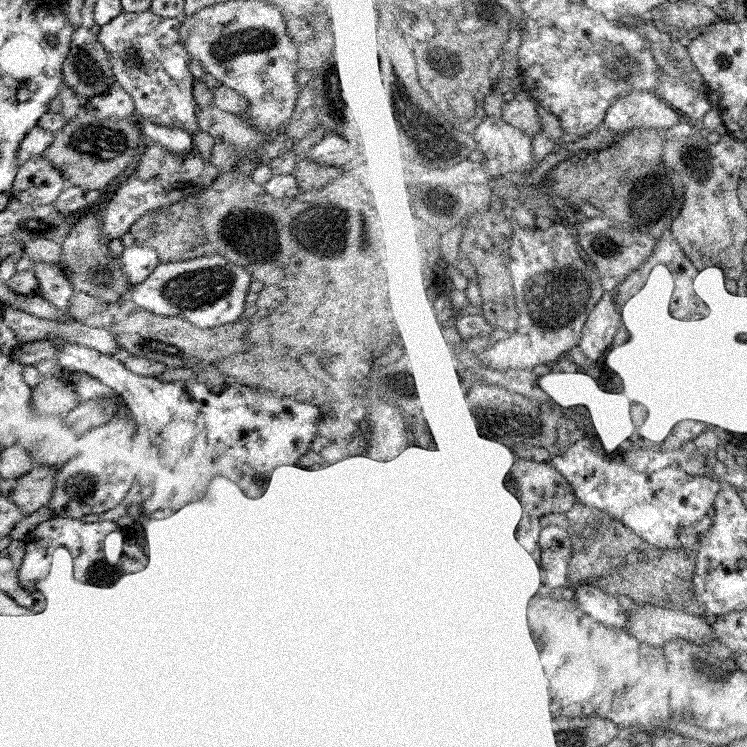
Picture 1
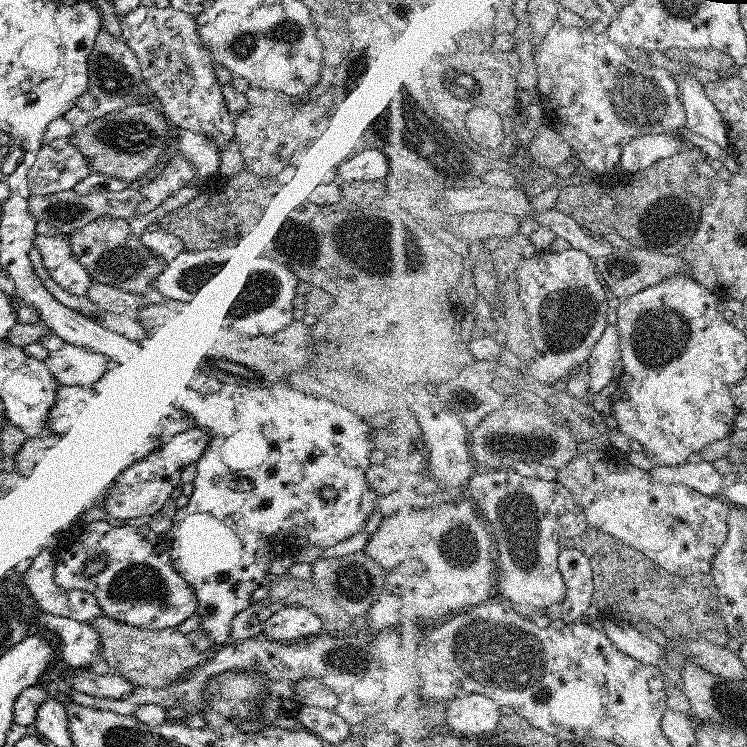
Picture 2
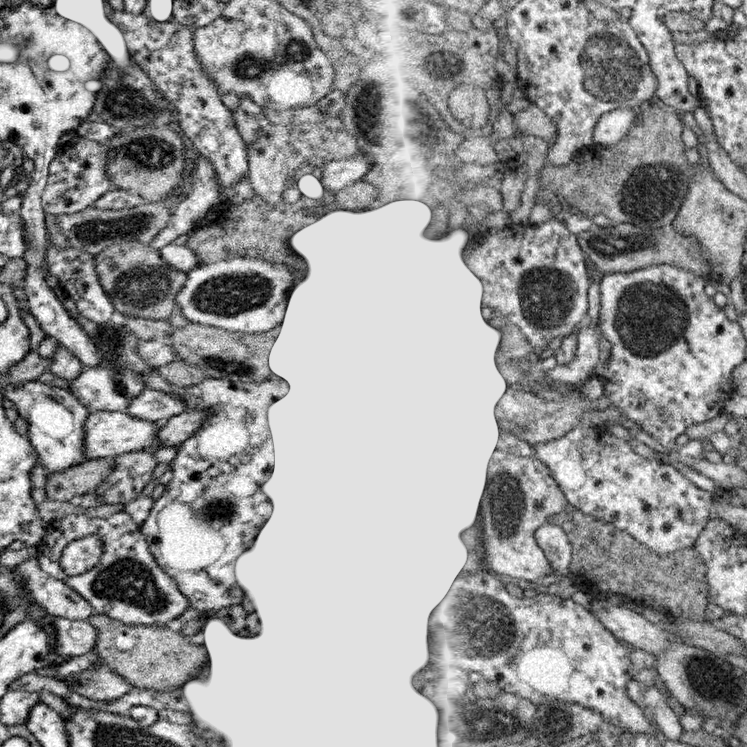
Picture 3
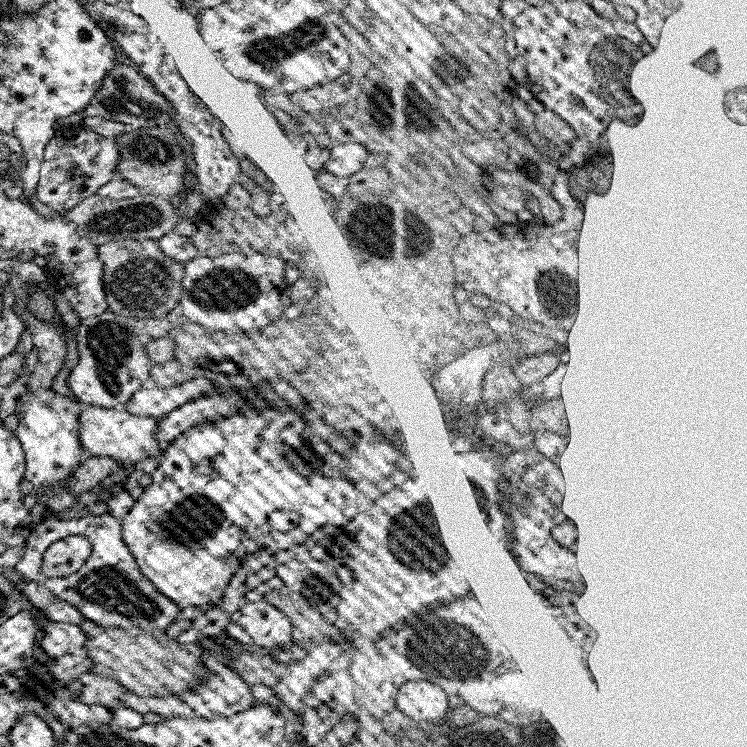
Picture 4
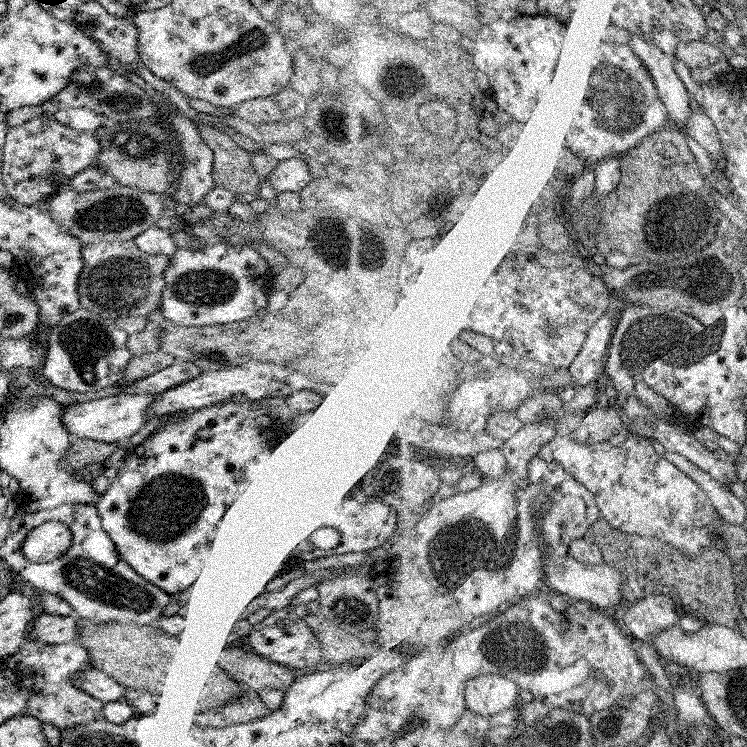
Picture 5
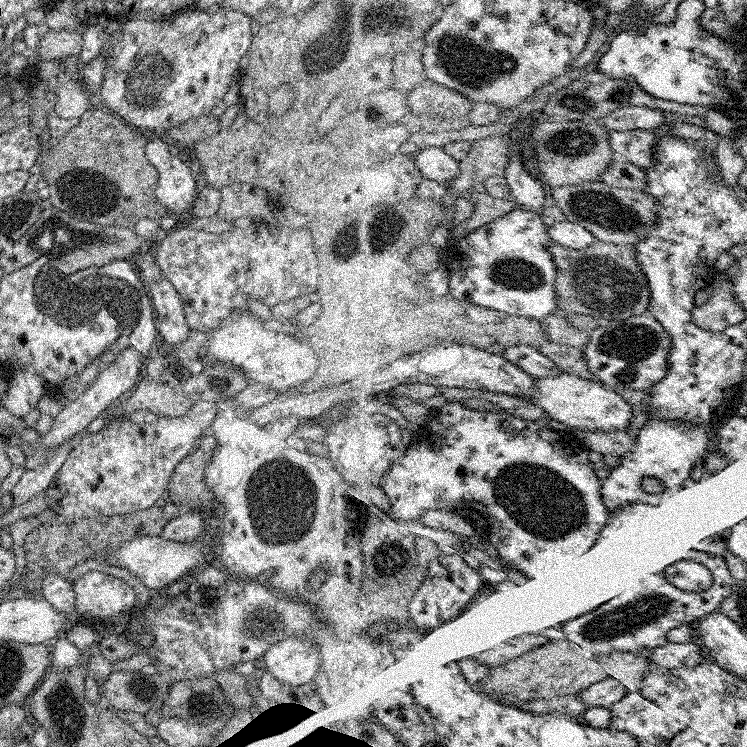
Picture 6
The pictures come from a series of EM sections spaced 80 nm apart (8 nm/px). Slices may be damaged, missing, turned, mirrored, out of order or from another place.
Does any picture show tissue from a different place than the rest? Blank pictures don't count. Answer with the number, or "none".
none

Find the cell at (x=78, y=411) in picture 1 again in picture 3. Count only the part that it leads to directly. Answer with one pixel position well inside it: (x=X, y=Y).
(x=148, y=405)

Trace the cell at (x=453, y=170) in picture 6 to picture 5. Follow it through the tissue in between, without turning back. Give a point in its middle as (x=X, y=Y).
(x=291, y=175)

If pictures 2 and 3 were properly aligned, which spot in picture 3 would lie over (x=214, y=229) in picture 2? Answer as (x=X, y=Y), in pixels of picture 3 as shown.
(x=223, y=244)

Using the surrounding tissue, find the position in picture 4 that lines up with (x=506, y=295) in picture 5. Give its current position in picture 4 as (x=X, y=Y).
(x=507, y=256)

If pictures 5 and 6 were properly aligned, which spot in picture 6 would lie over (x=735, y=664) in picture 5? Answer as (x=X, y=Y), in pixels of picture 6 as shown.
(x=17, y=633)

